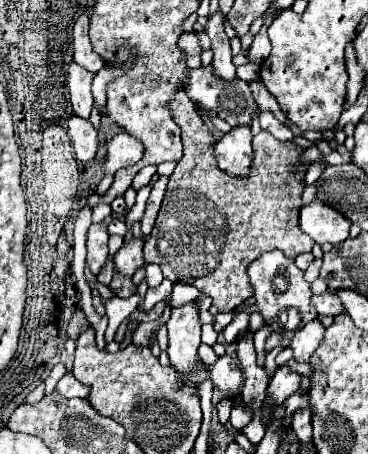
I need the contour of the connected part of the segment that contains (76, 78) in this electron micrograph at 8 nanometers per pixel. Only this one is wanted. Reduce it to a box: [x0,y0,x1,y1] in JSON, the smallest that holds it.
[67,62,93,120]

